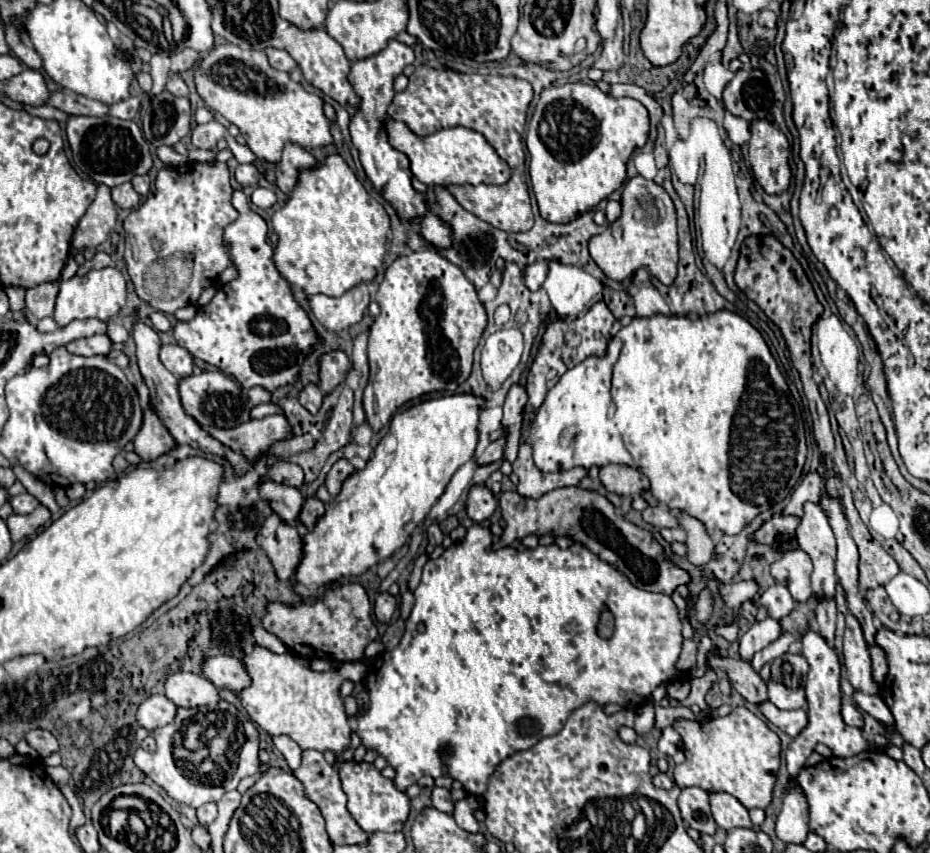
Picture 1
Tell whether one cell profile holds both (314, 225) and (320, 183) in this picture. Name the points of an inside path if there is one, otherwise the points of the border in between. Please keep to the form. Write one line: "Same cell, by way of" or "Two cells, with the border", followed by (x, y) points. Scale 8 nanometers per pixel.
Same cell, by way of (323, 218), (325, 192)

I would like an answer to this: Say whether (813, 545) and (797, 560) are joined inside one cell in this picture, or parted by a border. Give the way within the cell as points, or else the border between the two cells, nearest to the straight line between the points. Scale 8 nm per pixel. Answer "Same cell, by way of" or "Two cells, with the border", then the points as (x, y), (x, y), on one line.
Two cells, with the border (799, 549), (809, 555), (813, 565), (810, 581), (814, 597)

